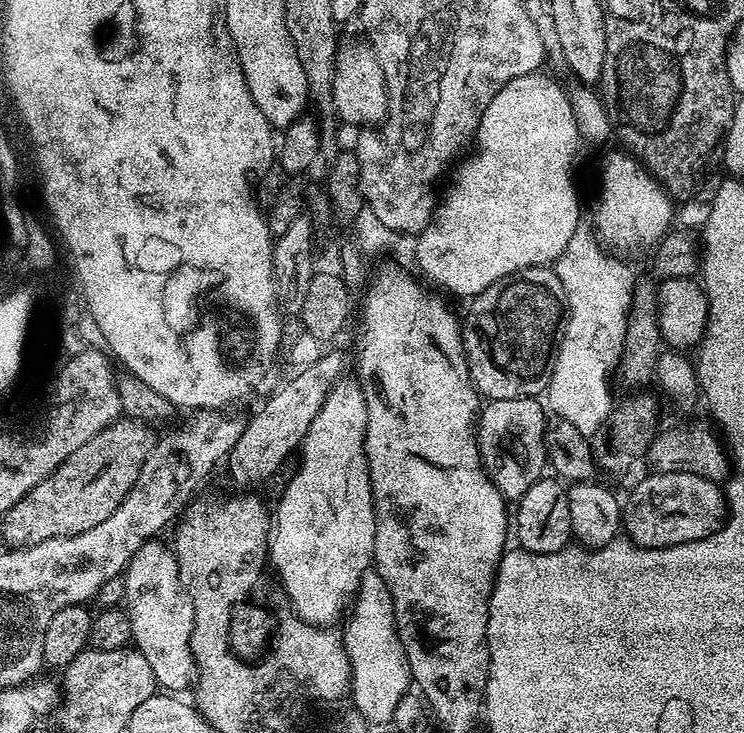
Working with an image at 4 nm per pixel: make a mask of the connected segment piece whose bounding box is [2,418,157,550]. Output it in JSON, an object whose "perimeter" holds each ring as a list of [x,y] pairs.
{"perimeter":[[[121,418],[106,426],[86,446],[78,446],[54,475],[23,496],[9,512],[3,513],[4,540],[9,549],[33,548],[46,538],[77,536],[94,526],[102,526],[130,494],[138,474],[155,446],[157,437],[145,421]]]}

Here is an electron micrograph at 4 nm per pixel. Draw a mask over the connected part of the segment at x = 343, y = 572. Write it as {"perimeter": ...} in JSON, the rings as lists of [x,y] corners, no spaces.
{"perimeter":[[[352,378],[339,379],[318,410],[314,422],[310,423],[309,432],[302,443],[304,457],[300,460],[300,469],[285,486],[276,508],[274,504],[274,519],[268,541],[270,568],[288,597],[292,611],[313,626],[335,625],[340,611],[344,607],[347,609],[359,592],[364,573],[373,567],[376,503],[372,500],[368,459],[364,453],[367,417],[366,398],[359,383]]]}

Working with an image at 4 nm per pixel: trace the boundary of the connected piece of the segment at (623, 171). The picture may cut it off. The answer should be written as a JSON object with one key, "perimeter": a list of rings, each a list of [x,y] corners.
{"perimeter":[[[619,151],[610,153],[600,168],[600,201],[596,204],[594,231],[605,249],[616,254],[655,249],[673,227],[674,201],[635,156]]]}

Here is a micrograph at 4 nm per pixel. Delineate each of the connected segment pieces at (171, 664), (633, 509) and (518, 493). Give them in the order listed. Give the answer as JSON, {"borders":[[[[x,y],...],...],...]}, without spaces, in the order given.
{"borders":[[[[159,539],[147,540],[122,573],[124,600],[132,626],[132,644],[135,651],[150,662],[154,678],[161,689],[172,694],[184,694],[193,687],[196,675],[196,658],[192,653],[196,615],[194,602],[180,577],[175,551]]],[[[654,472],[651,475],[637,484],[622,514],[625,533],[633,544],[646,549],[686,546],[691,541],[709,537],[725,524],[728,517],[727,495],[717,481],[685,472]]],[[[519,396],[505,400],[488,400],[479,409],[478,423],[474,429],[476,443],[480,446],[480,463],[505,501],[518,502],[541,479],[546,471],[544,422],[546,408],[535,396]]]]}

